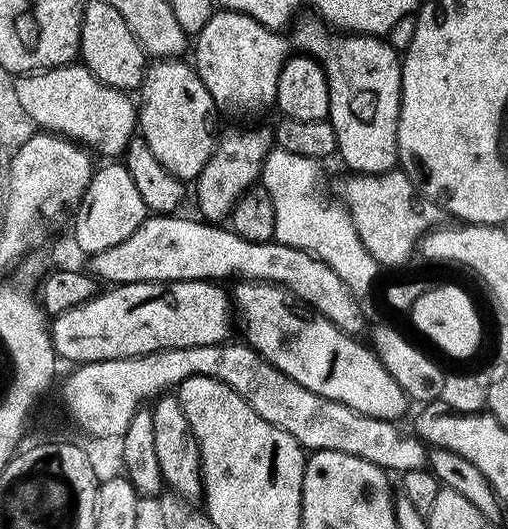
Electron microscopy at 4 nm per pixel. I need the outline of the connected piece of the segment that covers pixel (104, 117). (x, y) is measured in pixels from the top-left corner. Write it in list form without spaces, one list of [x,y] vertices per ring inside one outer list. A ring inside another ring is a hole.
[[[74,63],[71,65],[60,65],[58,69],[42,69],[28,75],[16,78],[16,86],[19,97],[18,110],[26,113],[31,120],[37,124],[36,128],[48,131],[70,141],[76,141],[78,145],[92,151],[94,154],[102,153],[105,159],[117,159],[124,154],[125,148],[129,146],[139,129],[139,109],[128,92],[113,89],[105,85],[84,64]]]

